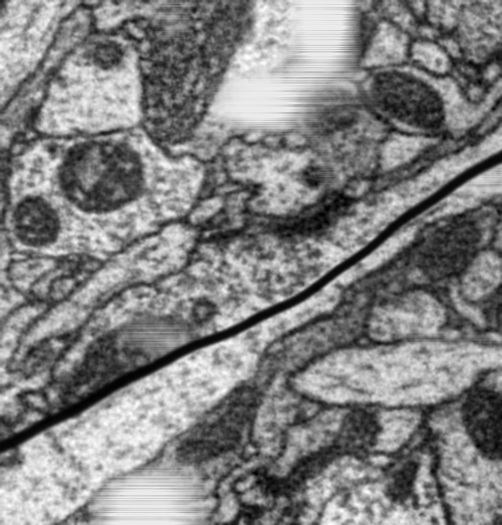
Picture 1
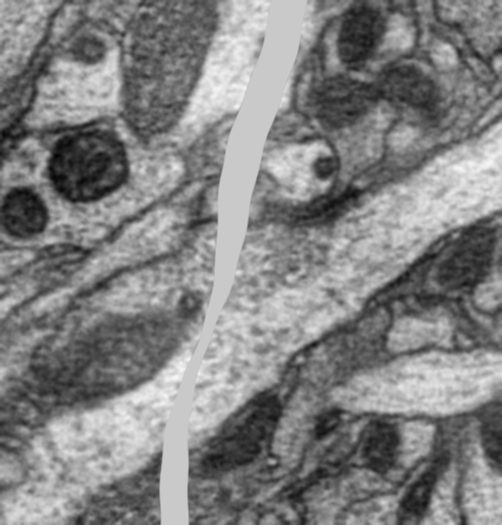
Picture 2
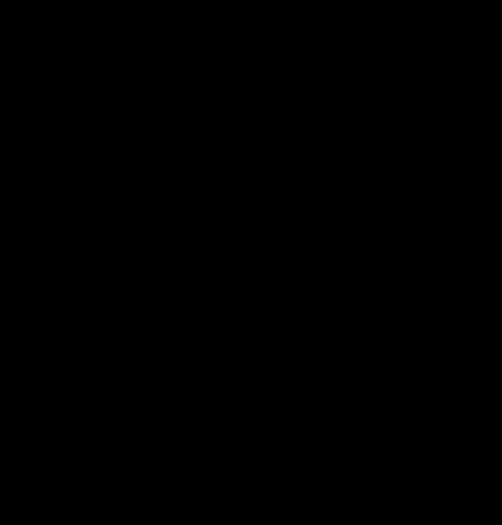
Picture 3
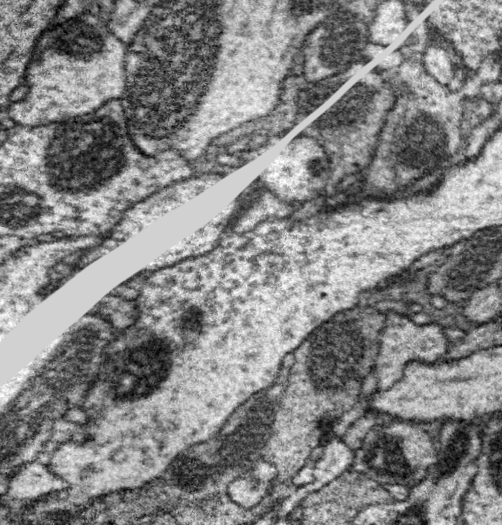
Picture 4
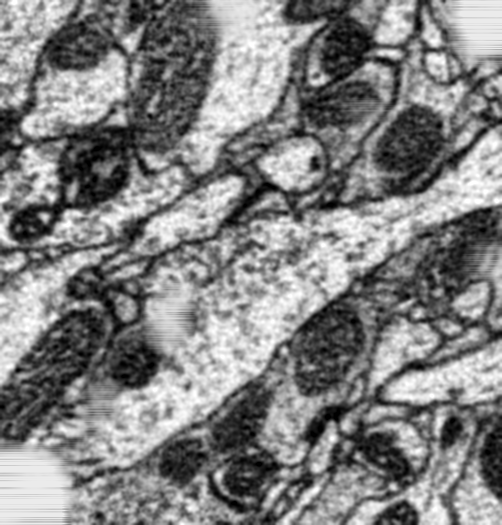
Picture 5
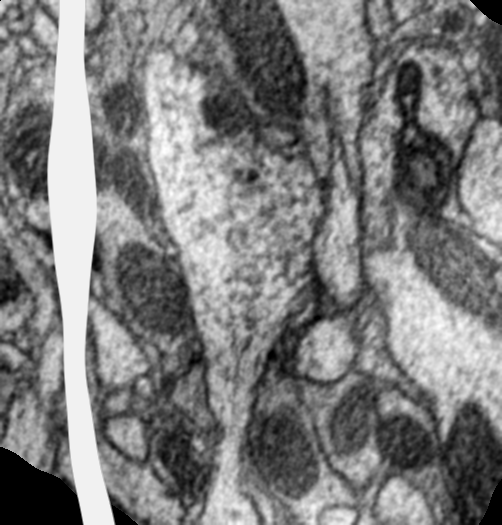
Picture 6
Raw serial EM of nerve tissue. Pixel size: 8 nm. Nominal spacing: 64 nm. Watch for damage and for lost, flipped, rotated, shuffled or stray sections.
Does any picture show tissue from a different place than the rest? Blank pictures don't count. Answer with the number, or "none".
none

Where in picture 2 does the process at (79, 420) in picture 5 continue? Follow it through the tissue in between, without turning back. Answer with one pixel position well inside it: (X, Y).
(28, 411)

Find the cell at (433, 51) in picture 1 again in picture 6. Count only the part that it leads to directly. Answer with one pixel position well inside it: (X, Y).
(334, 518)

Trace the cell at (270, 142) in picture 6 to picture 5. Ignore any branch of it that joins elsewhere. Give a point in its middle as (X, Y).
(126, 309)

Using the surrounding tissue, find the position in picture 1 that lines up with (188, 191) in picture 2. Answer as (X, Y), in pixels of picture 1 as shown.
(209, 206)

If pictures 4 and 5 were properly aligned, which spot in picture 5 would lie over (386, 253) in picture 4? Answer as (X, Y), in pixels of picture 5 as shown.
(378, 244)

